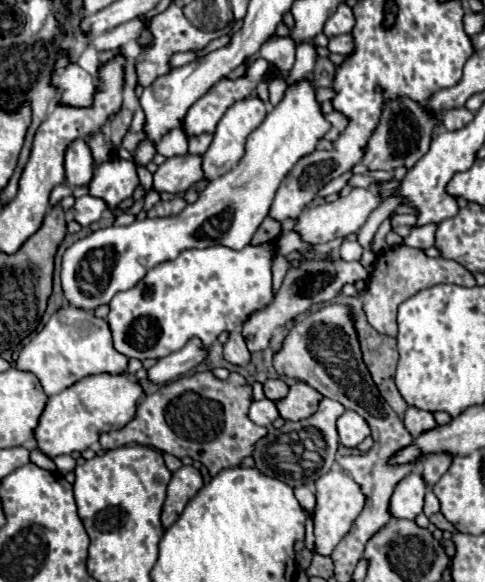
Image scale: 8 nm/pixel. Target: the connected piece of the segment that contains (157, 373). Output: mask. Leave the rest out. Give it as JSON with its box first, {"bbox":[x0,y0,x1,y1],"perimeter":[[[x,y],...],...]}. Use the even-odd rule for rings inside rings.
{"bbox":[148,340,208,384],"perimeter":[[[190,340],[182,350],[160,358],[152,368],[148,368],[148,380],[154,384],[172,382],[192,370],[196,364],[200,364],[206,354],[208,352],[200,348],[200,340]]]}

